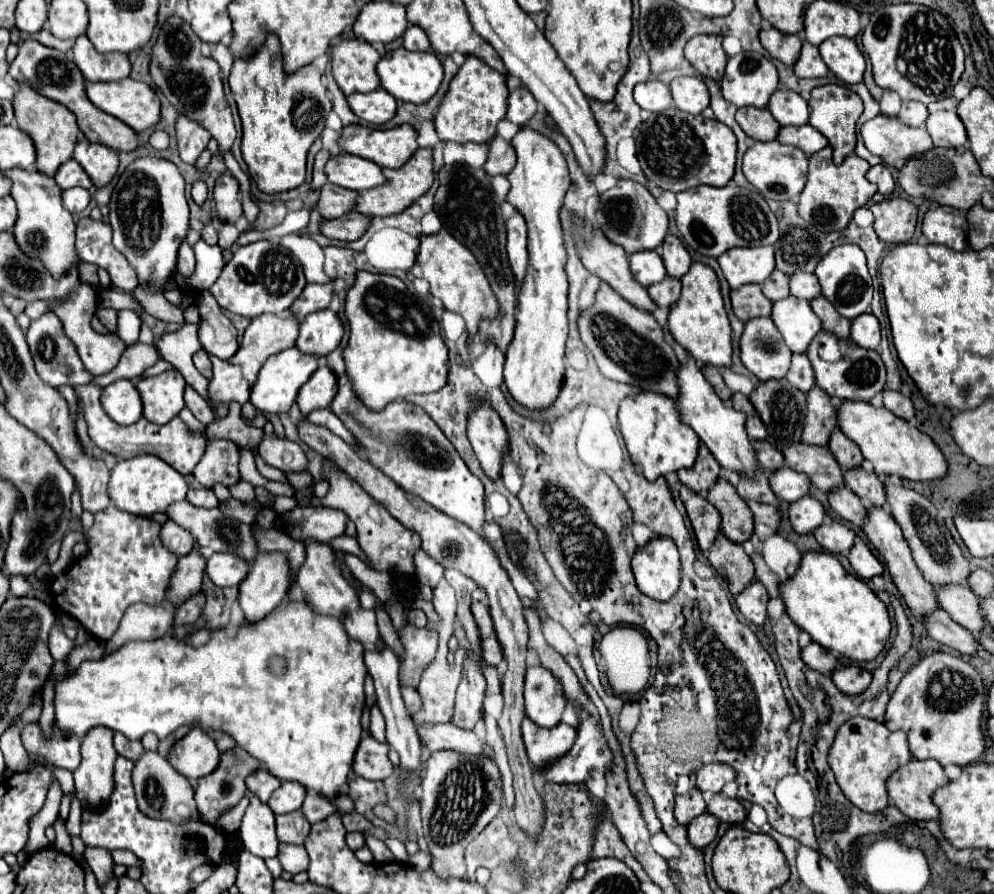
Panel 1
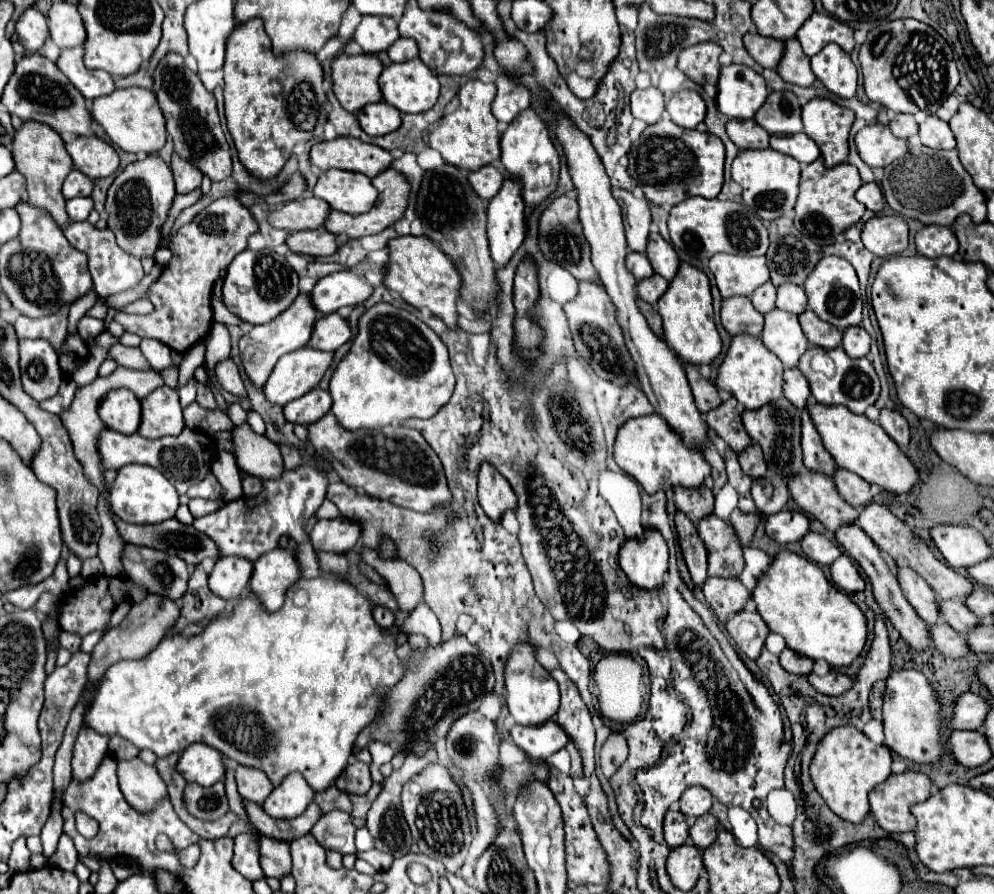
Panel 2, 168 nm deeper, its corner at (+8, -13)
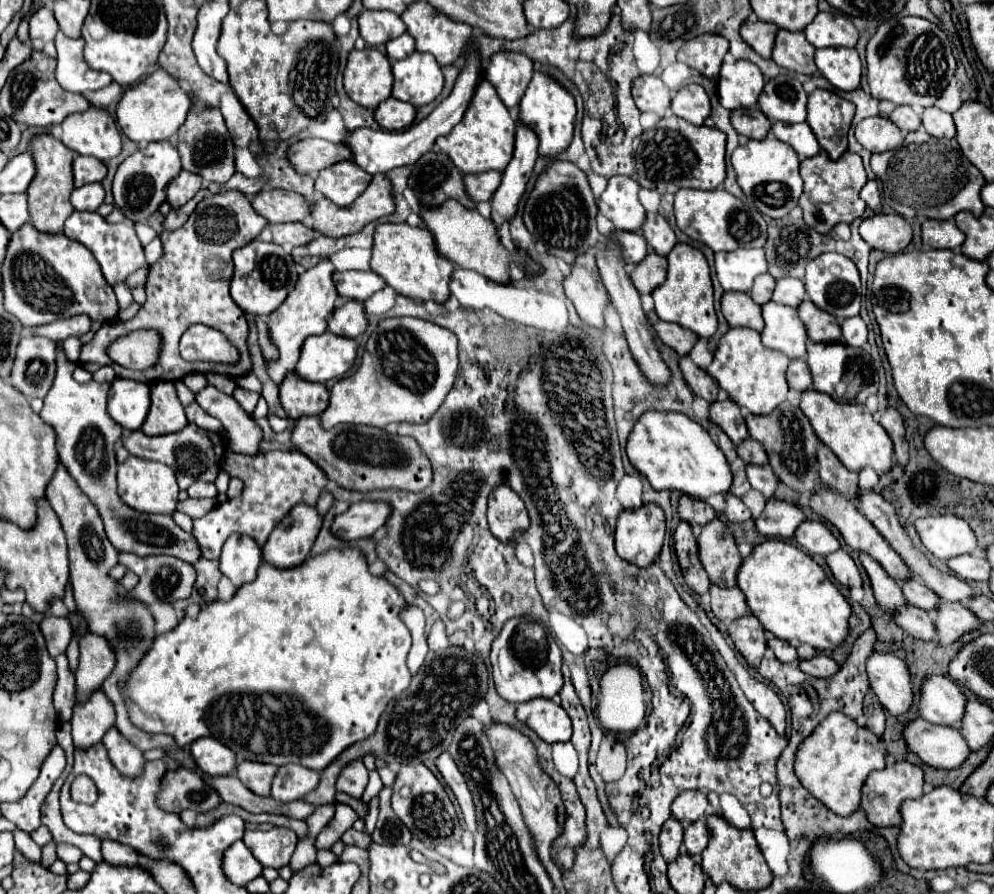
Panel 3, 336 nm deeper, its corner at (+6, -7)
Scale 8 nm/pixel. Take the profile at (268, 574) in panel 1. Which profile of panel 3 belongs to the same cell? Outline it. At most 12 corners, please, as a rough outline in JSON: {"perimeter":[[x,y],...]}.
{"perimeter":[[295,506],[263,546],[263,560],[293,568],[307,560],[323,516]]}

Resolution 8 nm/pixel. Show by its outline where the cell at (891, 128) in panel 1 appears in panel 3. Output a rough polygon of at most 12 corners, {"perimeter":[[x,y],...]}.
{"perimeter":[[889,118],[857,124],[855,138],[871,154],[899,148],[905,136]]}

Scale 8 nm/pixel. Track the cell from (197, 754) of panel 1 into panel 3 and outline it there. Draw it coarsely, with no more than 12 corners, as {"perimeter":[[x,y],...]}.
{"perimeter":[[215,738],[193,742],[191,756],[209,776],[229,776],[235,752]]}

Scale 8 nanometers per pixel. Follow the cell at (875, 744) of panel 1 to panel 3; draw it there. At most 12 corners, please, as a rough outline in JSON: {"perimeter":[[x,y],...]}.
{"perimeter":[[833,712],[801,742],[795,774],[839,816],[859,808],[885,752]]}

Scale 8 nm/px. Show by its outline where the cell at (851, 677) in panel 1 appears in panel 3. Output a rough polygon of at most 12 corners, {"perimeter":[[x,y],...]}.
{"perimeter":[[817,654],[799,668],[815,678],[833,676],[839,664]]}

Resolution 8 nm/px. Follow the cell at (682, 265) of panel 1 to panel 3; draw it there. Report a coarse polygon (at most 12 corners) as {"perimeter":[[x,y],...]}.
{"perimeter":[[647,212],[641,232],[661,256],[677,244],[661,214]]}

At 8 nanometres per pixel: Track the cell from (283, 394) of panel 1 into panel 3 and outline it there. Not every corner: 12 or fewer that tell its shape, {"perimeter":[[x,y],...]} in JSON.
{"perimeter":[[309,336],[295,372],[325,384],[357,358],[357,342]]}

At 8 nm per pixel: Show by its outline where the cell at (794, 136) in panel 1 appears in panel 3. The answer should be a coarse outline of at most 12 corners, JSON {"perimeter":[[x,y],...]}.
{"perimeter":[[775,122],[777,140],[795,148],[799,158],[819,152],[813,130],[801,124]]}

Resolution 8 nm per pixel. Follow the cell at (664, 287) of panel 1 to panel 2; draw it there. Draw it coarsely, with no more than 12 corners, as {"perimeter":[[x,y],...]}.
{"perimeter":[[655,274],[637,284],[637,294],[649,304],[657,304],[669,282]]}

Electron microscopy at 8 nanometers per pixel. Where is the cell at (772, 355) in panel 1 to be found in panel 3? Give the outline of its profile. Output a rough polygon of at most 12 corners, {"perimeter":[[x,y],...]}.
{"perimeter":[[729,328],[707,372],[737,406],[787,398],[785,354]]}

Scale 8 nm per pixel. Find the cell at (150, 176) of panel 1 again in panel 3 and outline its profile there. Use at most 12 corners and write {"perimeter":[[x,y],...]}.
{"perimeter":[[167,140],[119,166],[115,204],[133,224],[165,202],[181,158]]}

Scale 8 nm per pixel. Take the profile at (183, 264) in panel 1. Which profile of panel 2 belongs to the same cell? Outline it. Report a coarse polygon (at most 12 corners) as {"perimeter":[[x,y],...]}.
{"perimeter":[[200,187],[185,195],[177,194],[162,228],[171,234],[174,221],[185,208],[201,198]]}

